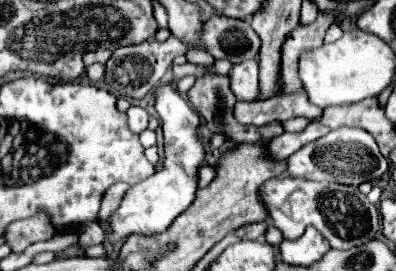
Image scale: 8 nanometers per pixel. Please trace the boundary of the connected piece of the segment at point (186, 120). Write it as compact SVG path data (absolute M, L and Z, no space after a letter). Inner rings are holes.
M166 82L158 86L156 90L156 110L162 120L162 130L164 130L164 162L162 168L148 180L134 184L118 212L110 218L112 224L112 234L106 236L108 242L124 240L132 232L140 234L154 234L160 230L166 230L172 220L182 214L192 200L196 198L198 190L198 170L204 164L204 144L198 136L198 114L196 110L178 96L174 82Z

